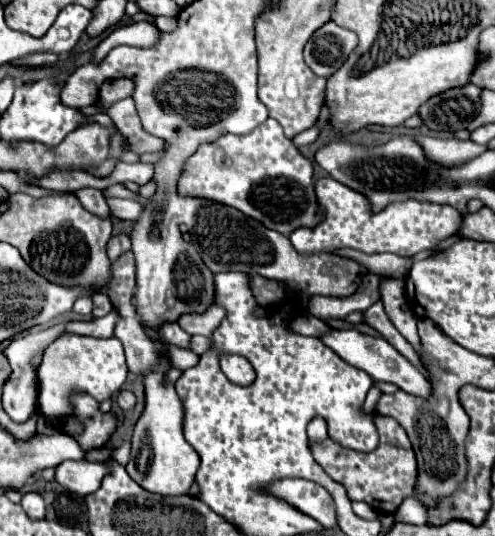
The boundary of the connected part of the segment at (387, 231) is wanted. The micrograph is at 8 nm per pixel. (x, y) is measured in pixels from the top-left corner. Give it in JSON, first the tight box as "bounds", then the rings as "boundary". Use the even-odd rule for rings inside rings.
{"bounds":[290,178,462,256],"boundary":[[[320,178],[314,182],[322,220],[314,228],[296,228],[290,232],[290,242],[300,254],[332,254],[336,250],[354,248],[366,254],[392,252],[400,256],[416,256],[424,250],[436,248],[448,236],[454,236],[462,228],[462,214],[446,204],[420,202],[408,198],[404,202],[392,202],[380,212],[372,212],[370,200],[346,184],[334,178]]]}

